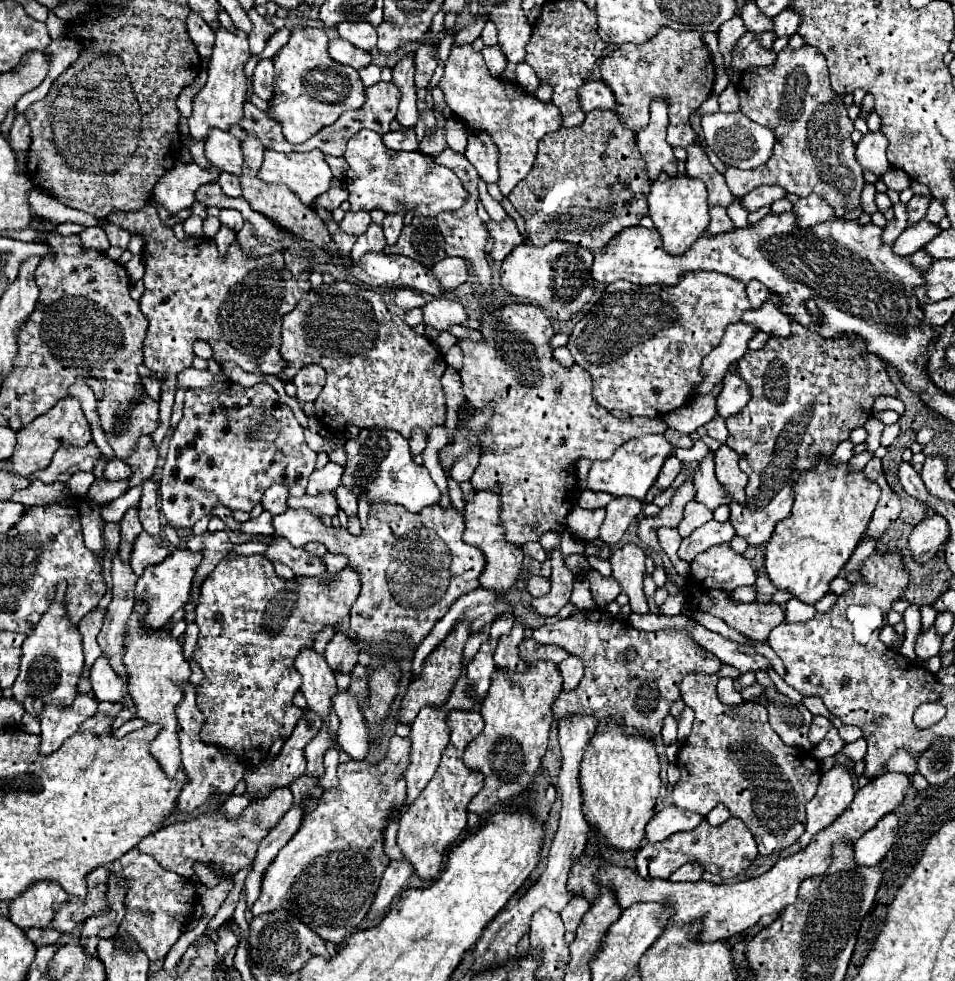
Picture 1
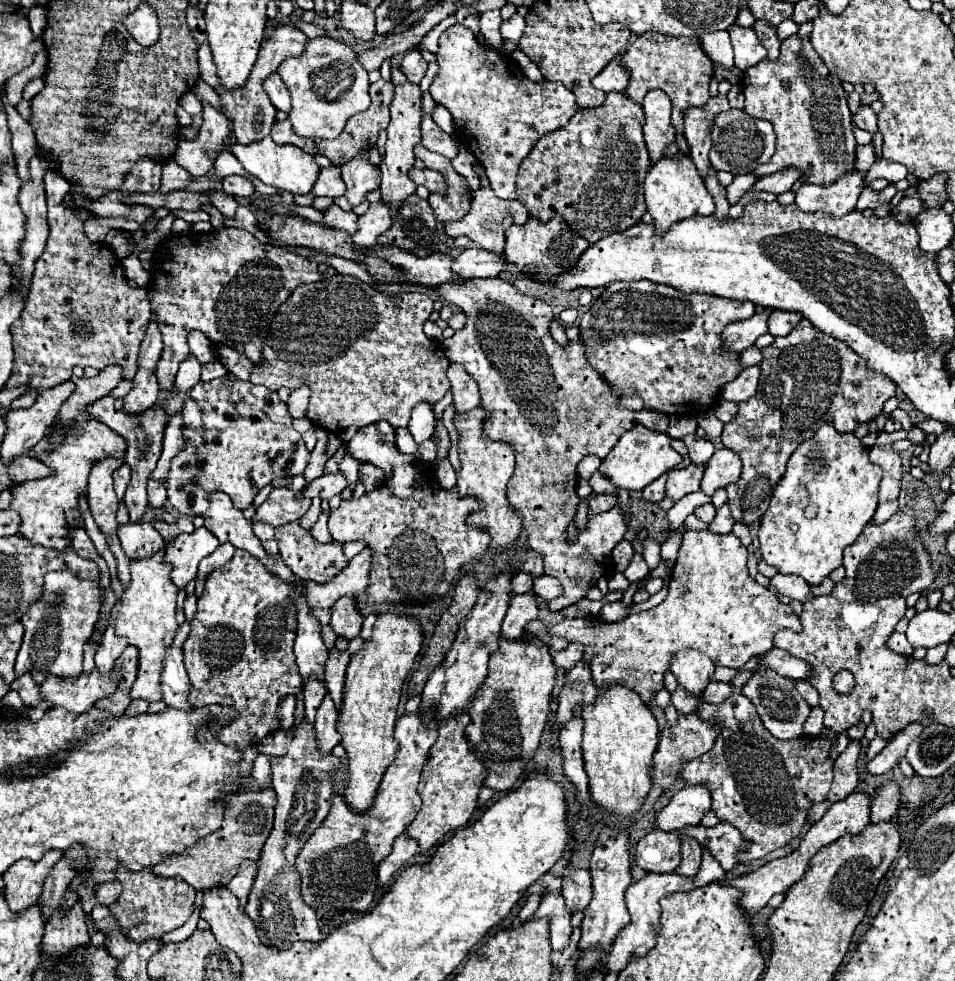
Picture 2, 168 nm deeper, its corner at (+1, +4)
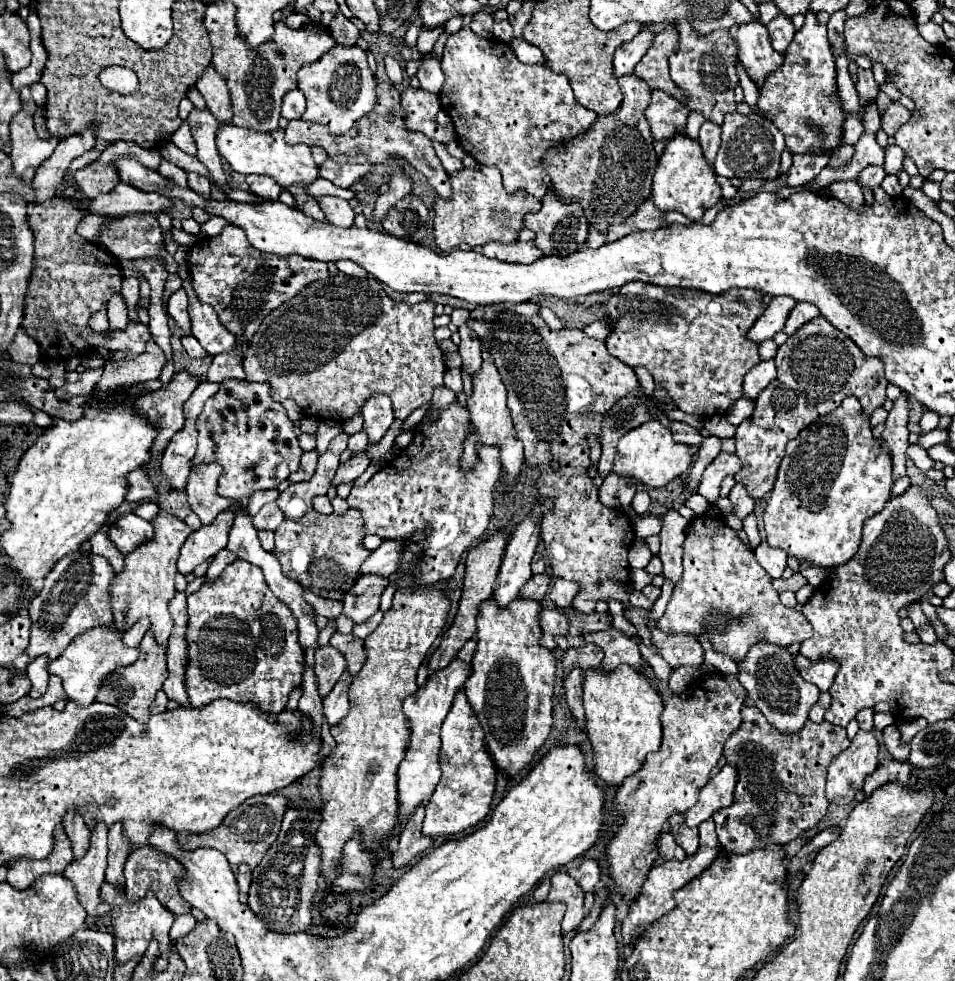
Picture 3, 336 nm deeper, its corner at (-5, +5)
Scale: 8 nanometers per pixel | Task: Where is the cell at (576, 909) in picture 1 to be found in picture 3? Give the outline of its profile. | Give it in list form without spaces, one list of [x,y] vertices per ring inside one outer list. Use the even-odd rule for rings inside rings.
[[[580,860],[574,868],[568,870],[568,874],[578,880],[578,884],[582,886],[584,892],[594,892],[594,886],[598,884],[600,880],[600,868],[598,868],[598,862],[596,860]]]

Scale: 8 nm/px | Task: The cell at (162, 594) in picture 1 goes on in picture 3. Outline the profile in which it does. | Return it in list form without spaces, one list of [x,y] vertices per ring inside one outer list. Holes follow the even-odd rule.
[[[232,506],[232,510],[224,510],[224,514],[218,514],[212,524],[192,532],[186,538],[184,546],[180,548],[178,572],[190,574],[200,562],[216,556],[222,548],[226,548],[228,530],[232,528],[234,518],[236,518],[236,508]]]

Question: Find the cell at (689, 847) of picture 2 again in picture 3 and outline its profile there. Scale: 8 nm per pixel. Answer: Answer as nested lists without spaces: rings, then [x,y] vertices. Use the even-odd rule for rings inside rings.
[[[680,824],[676,830],[672,830],[672,834],[676,836],[678,844],[686,850],[686,854],[694,854],[698,850],[698,828],[690,828]]]

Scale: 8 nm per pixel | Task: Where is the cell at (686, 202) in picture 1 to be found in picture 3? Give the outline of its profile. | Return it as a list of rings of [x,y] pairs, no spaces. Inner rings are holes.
[[[684,132],[676,134],[676,138],[668,140],[664,154],[658,158],[658,168],[654,172],[652,184],[652,202],[664,212],[676,210],[696,222],[718,200],[722,200],[722,190],[716,182],[714,168],[704,158],[700,142],[688,138]]]

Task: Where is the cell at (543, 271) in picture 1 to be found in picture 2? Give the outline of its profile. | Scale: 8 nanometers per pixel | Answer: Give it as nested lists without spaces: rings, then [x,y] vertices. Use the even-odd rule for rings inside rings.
[[[560,217],[550,219],[548,223],[540,223],[536,219],[528,219],[522,227],[512,225],[510,229],[506,229],[506,247],[504,247],[504,255],[510,267],[514,267],[516,271],[532,271],[532,279],[536,283],[540,283],[546,289],[554,289],[554,283],[550,283],[550,279],[554,275],[564,275],[566,271],[570,271],[570,267],[574,267],[574,263],[578,263],[580,255],[590,247],[590,243],[586,239],[582,239],[578,233],[574,233]]]

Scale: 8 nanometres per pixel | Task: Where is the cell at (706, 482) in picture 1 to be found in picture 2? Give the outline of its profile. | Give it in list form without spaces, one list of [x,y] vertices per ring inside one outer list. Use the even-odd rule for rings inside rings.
[[[686,435],[682,441],[688,445],[688,451],[690,451],[688,455],[690,455],[694,465],[702,465],[704,467],[710,461],[710,457],[714,453],[714,445],[712,445],[710,439],[696,437],[696,435]]]

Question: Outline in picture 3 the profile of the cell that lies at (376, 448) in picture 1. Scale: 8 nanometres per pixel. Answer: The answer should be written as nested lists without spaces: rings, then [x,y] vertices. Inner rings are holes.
[[[386,394],[368,398],[362,406],[362,416],[364,416],[364,430],[368,434],[370,444],[380,442],[380,438],[386,434],[386,430],[394,422],[392,400]]]

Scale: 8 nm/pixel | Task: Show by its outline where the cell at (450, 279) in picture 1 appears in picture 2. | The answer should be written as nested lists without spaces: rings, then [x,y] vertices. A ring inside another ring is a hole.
[[[464,249],[458,257],[454,257],[452,271],[460,279],[474,279],[474,277],[496,277],[504,269],[504,257],[490,253],[486,249]]]

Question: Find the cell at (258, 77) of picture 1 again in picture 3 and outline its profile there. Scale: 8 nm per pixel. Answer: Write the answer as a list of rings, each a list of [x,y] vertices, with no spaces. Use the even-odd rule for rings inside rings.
[[[290,90],[282,102],[282,116],[286,120],[298,120],[298,118],[302,118],[304,110],[306,110],[304,94],[300,90]]]

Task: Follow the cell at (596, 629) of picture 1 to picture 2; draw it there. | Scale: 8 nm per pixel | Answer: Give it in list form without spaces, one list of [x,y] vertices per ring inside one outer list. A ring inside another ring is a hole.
[[[686,531],[682,539],[682,547],[678,551],[678,561],[672,573],[670,593],[660,605],[648,611],[640,611],[636,615],[628,615],[626,619],[616,621],[616,623],[602,621],[598,615],[562,619],[554,627],[550,627],[548,633],[562,637],[566,641],[578,641],[584,645],[584,657],[590,667],[598,695],[602,695],[608,686],[614,683],[624,683],[626,687],[634,689],[644,703],[650,703],[656,697],[656,693],[664,687],[664,673],[670,669],[670,659],[678,651],[696,649],[708,655],[714,663],[722,667],[740,669],[750,657],[758,653],[766,653],[774,647],[772,635],[778,629],[788,627],[794,631],[802,631],[800,619],[792,611],[792,607],[780,603],[778,595],[772,589],[758,585],[748,575],[746,559],[748,559],[746,547],[738,541],[734,533],[716,535],[710,531]]]

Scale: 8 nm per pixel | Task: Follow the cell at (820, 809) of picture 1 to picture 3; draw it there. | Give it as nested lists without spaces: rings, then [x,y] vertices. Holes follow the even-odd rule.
[[[860,730],[850,748],[846,748],[828,768],[826,796],[836,804],[850,804],[862,782],[878,766],[878,740],[872,732]]]

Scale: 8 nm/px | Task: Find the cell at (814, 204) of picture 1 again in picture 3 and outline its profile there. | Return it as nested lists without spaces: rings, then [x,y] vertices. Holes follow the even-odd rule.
[[[868,166],[868,168],[864,168],[864,170],[860,172],[860,176],[858,176],[858,184],[864,184],[864,186],[870,186],[870,188],[876,188],[876,186],[882,184],[884,176],[886,176],[884,166]]]

